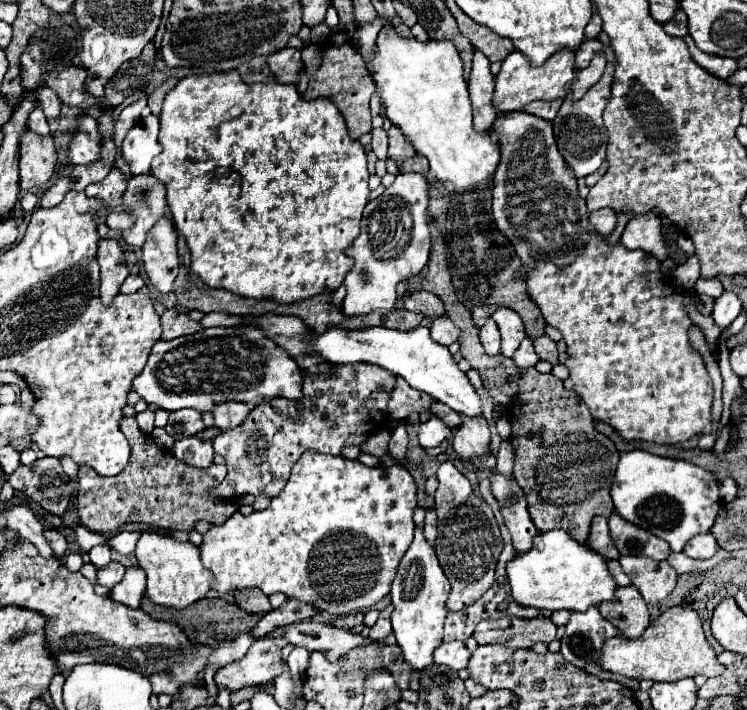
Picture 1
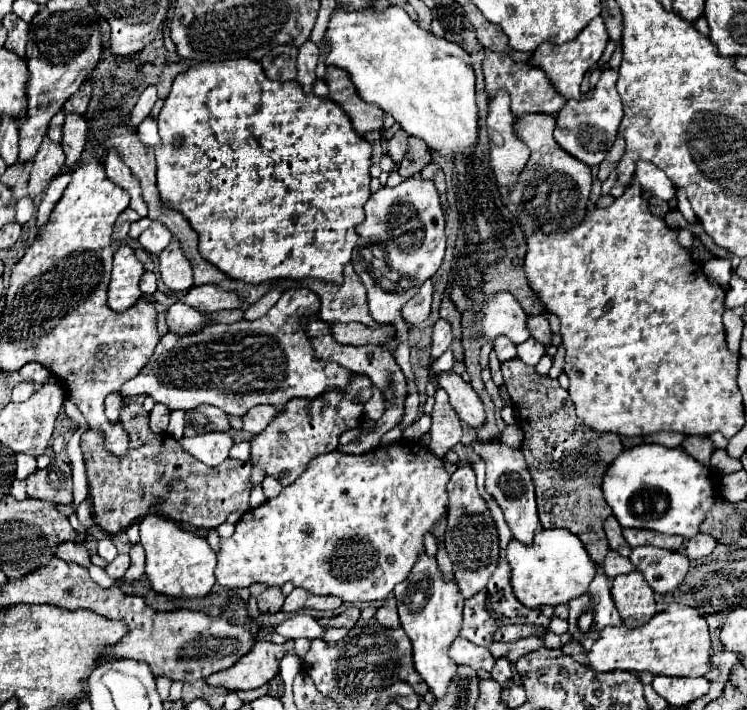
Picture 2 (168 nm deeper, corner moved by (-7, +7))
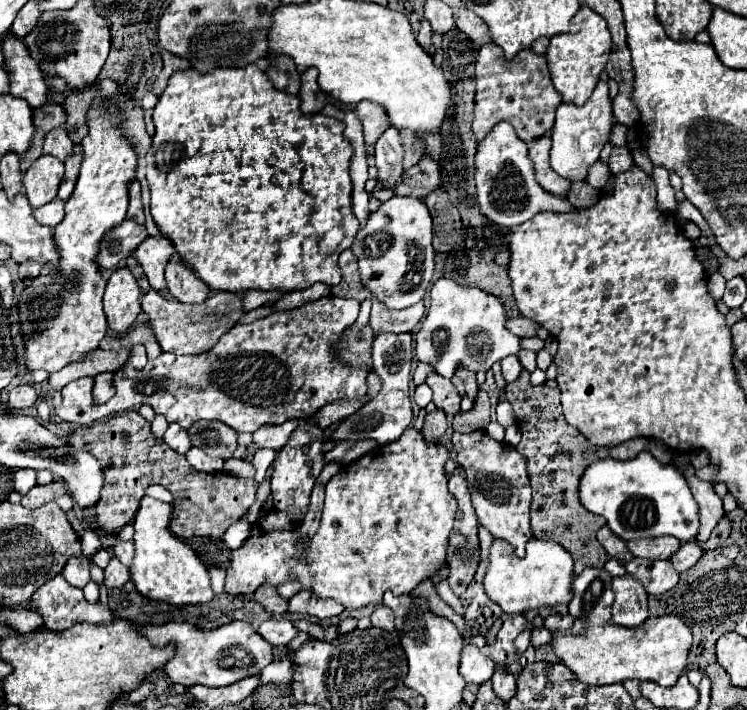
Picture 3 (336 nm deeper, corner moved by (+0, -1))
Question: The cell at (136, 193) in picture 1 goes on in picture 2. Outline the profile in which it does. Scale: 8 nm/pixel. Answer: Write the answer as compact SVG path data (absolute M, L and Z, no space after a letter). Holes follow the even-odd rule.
M151 223L149 229L139 235L137 241L145 251L149 251L153 255L159 255L169 245L171 239L173 239L173 235L167 227L161 227L161 223Z

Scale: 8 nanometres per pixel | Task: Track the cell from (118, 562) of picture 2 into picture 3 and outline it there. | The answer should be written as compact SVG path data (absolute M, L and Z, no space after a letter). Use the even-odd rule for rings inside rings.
M112 557L108 567L104 569L104 585L108 589L114 589L114 587L122 587L126 581L130 581L128 569L116 557Z

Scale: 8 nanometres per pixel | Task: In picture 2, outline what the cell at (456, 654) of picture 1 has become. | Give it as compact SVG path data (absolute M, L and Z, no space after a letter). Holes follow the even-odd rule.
M457 637L449 647L449 657L457 665L467 665L471 669L485 669L491 671L495 665L495 657L489 653L487 647L479 647L463 637Z

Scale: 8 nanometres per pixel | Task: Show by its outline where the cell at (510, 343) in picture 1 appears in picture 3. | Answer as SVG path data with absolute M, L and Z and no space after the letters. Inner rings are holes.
M438 279L432 289L430 289L430 311L422 323L422 329L416 333L416 357L422 363L430 363L434 367L434 371L446 379L452 379L458 367L466 367L468 371L490 371L490 367L498 361L502 361L506 355L518 353L520 351L520 339L516 335L512 335L506 327L506 313L504 307L500 303L498 297L482 291L480 287L470 287L470 285L458 285L450 279ZM444 329L448 333L446 345L438 347L434 337L436 331Z

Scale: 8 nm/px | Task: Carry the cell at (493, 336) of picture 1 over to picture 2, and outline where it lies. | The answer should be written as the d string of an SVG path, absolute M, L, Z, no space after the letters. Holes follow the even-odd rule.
M499 335L499 337L493 341L493 349L495 349L499 361L507 361L507 359L517 357L517 349L515 349L515 345L513 345L511 339L505 337L505 335Z

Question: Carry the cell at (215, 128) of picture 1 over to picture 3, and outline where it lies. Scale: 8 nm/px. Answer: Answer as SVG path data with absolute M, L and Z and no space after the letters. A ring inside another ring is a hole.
M248 65L244 69L238 67L218 67L210 73L200 73L196 69L174 71L168 87L158 97L154 107L154 125L156 135L152 137L152 147L146 153L146 181L150 187L150 213L160 229L176 247L176 255L184 265L188 265L212 291L302 291L312 287L314 283L338 285L342 279L342 271L338 267L338 255L348 249L360 229L358 219L352 211L352 181L350 181L350 159L352 147L344 137L342 121L326 117L322 113L304 115L298 105L298 97L274 89L272 81L266 77L262 69L256 65Z

